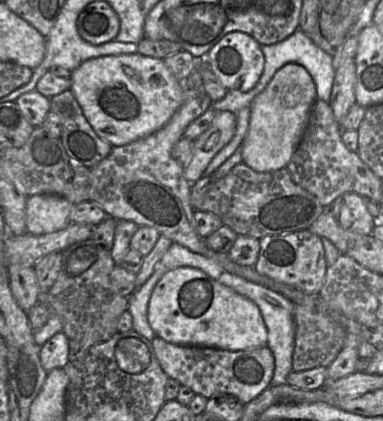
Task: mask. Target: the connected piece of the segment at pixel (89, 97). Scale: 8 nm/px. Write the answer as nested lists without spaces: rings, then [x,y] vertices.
[[[139,53],[109,55],[84,61],[71,72],[71,87],[96,134],[113,147],[146,137],[163,127],[184,100],[182,83],[163,59]]]

